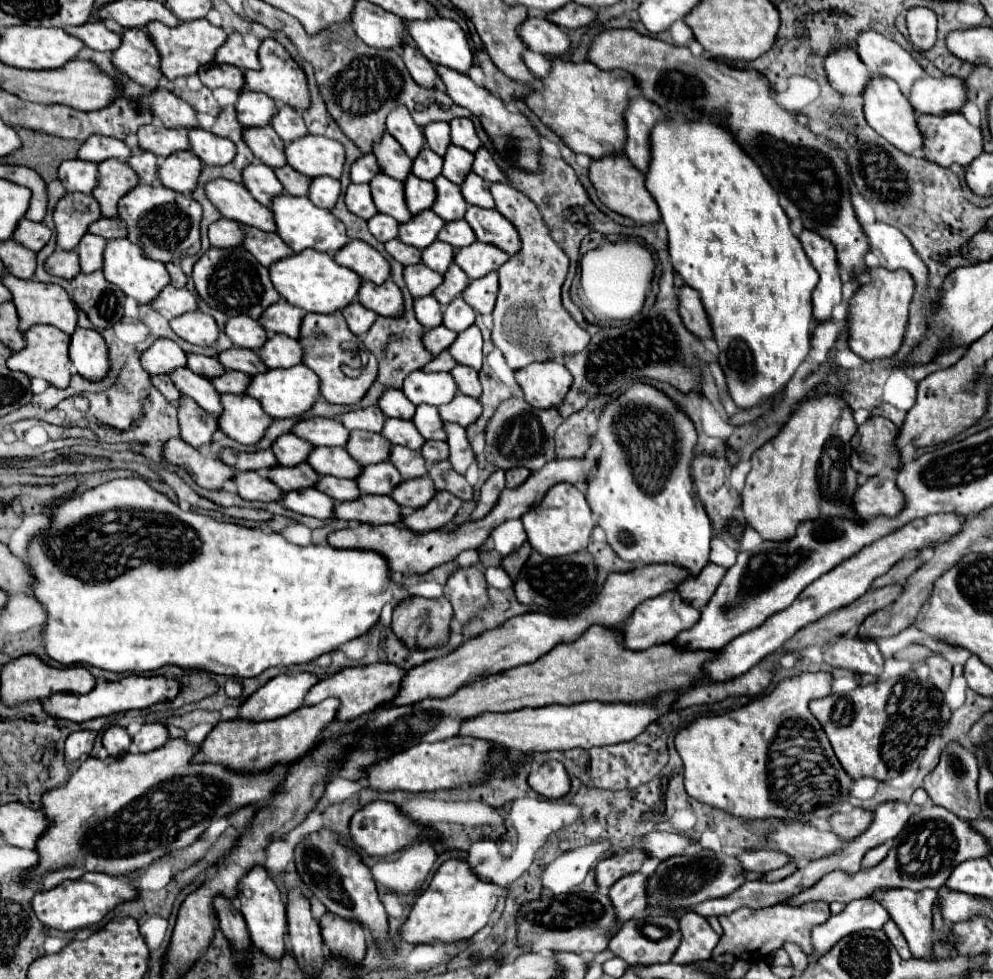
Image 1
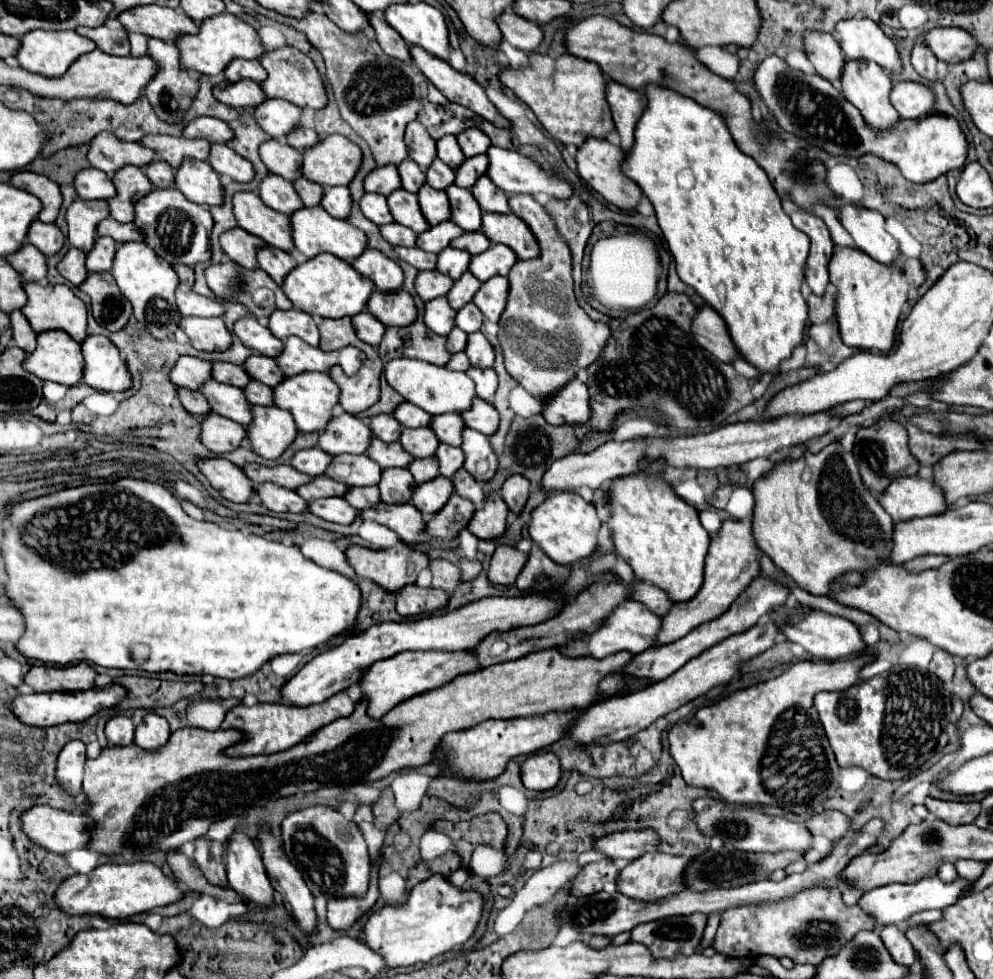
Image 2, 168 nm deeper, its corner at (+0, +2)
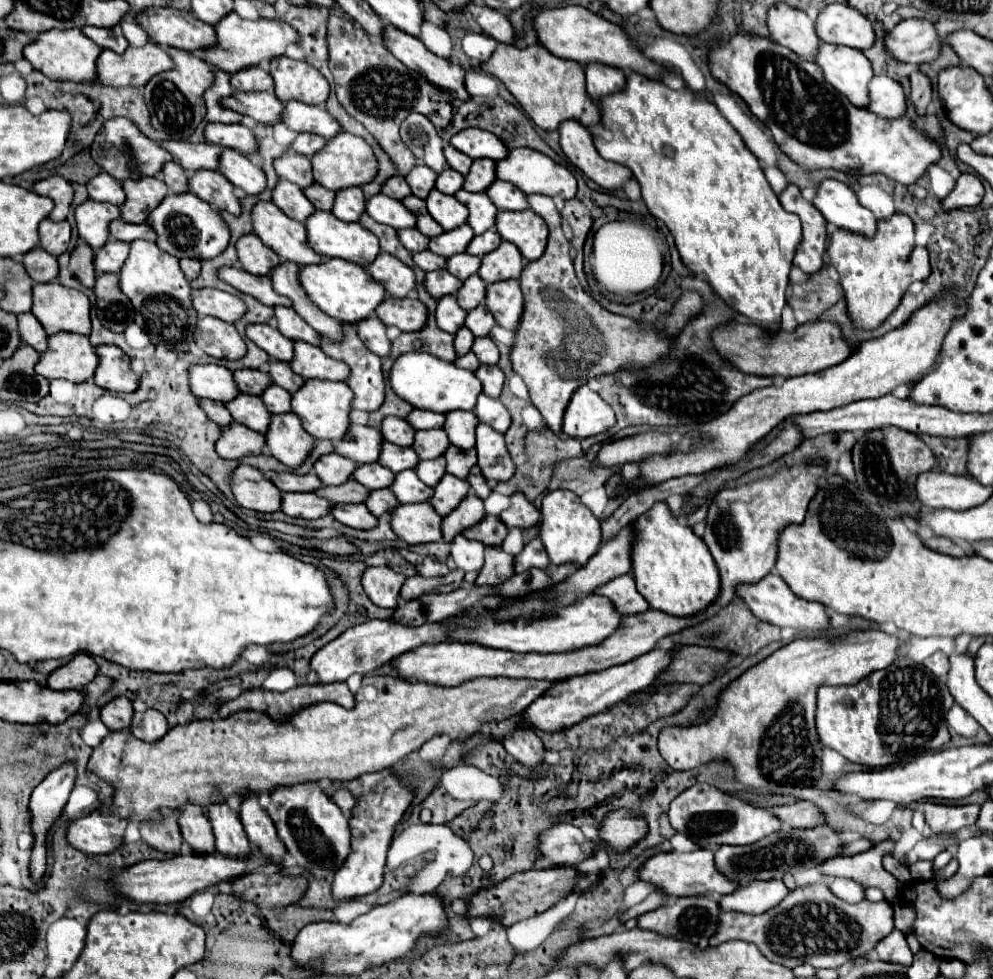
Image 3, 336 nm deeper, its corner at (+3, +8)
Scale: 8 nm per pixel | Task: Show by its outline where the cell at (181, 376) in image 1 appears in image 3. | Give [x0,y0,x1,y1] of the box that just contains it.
[227,393,271,433]

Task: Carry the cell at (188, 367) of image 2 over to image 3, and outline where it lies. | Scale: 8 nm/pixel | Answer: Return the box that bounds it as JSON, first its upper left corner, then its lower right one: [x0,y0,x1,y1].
[189,365,239,403]

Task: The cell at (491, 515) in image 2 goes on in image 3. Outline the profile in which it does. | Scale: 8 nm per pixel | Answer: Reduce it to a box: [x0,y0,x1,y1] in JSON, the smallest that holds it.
[463,515,507,547]

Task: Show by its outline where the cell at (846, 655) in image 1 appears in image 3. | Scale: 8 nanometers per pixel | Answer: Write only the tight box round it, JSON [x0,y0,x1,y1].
[735,573,829,631]

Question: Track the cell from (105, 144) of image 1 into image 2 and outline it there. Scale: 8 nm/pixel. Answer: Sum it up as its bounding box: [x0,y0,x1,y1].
[88,133,156,175]

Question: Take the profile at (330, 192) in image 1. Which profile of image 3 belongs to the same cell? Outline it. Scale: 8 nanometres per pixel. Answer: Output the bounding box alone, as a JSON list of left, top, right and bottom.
[331,187,365,223]

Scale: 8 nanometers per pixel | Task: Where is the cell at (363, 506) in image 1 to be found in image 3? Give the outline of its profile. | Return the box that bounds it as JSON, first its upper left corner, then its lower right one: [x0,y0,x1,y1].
[391,503,443,545]

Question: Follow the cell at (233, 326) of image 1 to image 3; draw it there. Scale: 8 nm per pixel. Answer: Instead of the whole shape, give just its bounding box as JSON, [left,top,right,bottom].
[247,323,293,363]

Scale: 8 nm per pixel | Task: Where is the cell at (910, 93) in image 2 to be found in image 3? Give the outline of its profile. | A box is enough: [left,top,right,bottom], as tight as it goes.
[867,75,905,119]

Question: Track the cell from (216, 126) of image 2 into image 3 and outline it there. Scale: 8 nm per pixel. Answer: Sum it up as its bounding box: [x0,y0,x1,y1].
[205,123,259,155]

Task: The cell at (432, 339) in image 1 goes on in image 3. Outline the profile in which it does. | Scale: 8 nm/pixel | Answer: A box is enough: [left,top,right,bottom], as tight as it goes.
[455,327,475,355]

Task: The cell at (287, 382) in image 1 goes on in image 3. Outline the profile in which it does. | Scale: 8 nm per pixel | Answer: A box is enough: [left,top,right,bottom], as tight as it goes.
[291,379,353,441]

